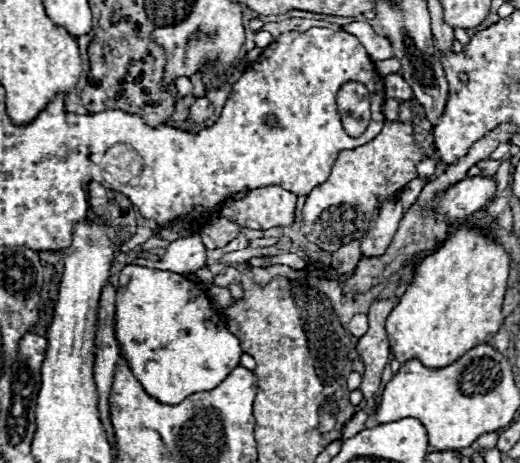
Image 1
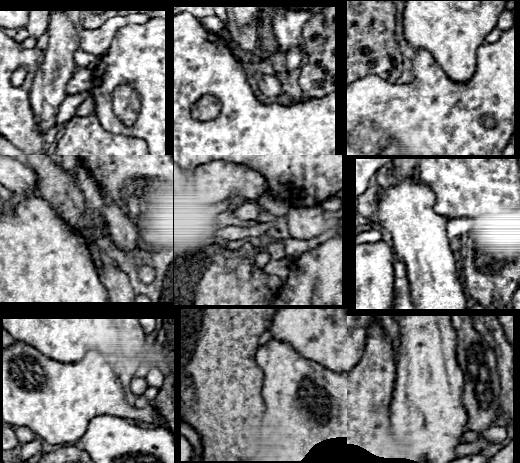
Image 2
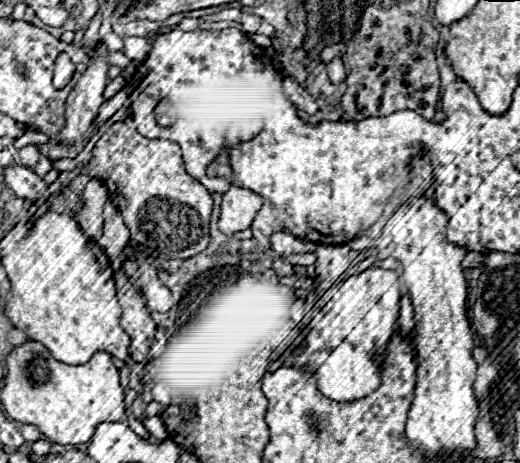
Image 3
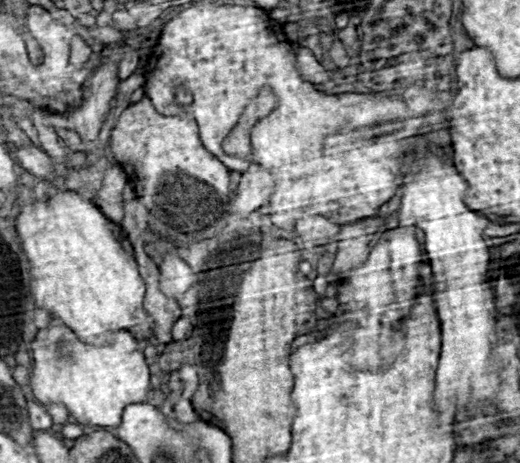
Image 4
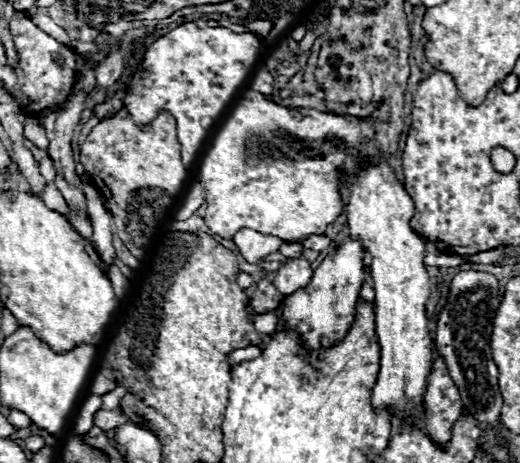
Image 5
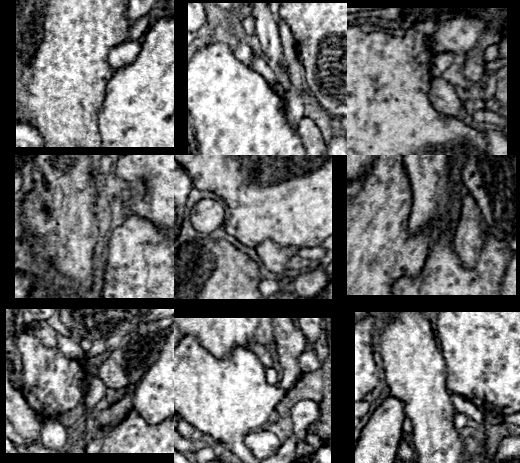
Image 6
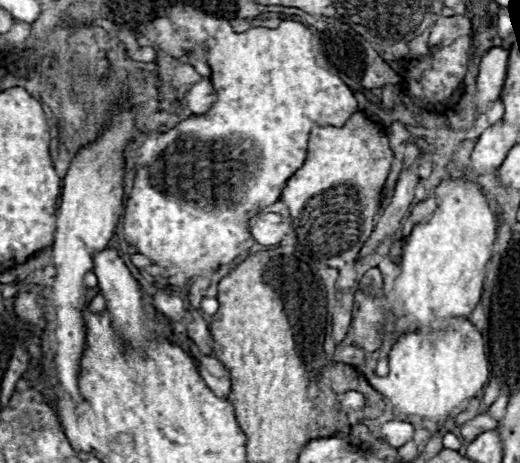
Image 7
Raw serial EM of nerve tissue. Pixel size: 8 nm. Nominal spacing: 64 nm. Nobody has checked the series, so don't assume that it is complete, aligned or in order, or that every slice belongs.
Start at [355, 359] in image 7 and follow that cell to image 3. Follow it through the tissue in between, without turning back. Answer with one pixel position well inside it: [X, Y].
[159, 346]

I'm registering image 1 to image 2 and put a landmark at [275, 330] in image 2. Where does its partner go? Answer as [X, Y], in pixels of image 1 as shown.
[237, 358]

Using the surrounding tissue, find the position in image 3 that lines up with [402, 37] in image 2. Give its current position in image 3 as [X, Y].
[441, 71]

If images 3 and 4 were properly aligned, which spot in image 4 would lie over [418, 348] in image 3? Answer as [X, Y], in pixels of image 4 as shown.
[443, 318]

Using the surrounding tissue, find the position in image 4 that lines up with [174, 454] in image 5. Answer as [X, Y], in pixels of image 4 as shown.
[241, 445]

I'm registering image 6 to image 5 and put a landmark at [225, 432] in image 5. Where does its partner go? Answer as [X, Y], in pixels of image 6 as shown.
[104, 126]

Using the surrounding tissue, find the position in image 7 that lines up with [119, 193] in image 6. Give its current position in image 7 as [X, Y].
[30, 65]

